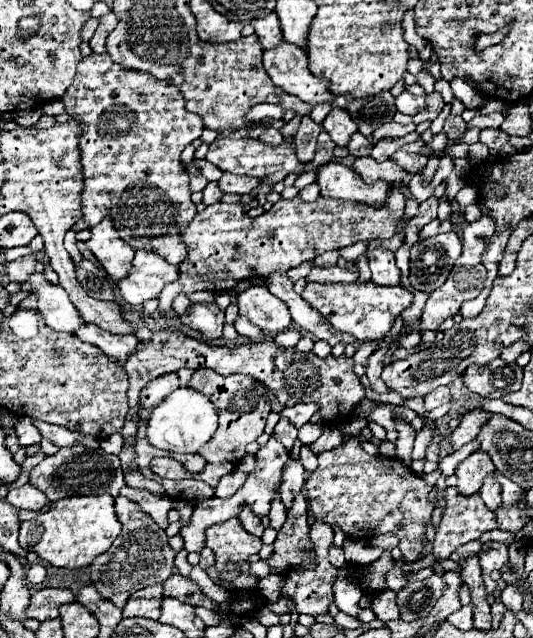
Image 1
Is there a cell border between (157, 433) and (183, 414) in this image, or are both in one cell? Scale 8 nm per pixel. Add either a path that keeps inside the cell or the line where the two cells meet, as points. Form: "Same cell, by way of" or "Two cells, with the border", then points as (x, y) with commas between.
Same cell, by way of (170, 422)

